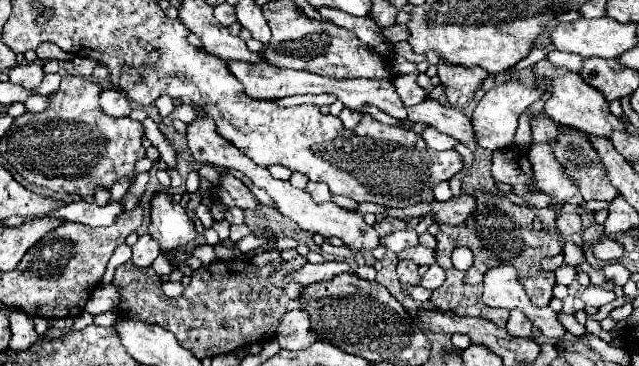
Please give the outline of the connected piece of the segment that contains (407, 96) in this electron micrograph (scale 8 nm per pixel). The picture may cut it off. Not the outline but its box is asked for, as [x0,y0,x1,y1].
[393,70,427,106]

